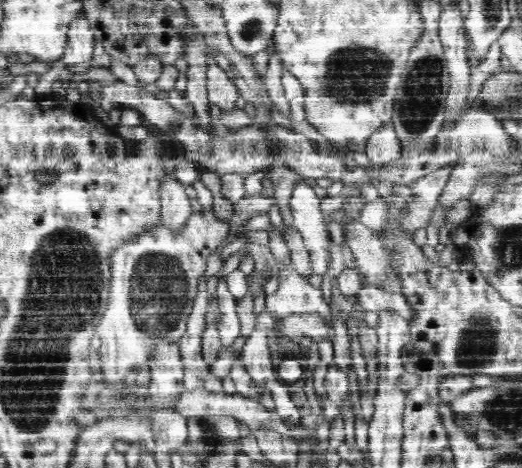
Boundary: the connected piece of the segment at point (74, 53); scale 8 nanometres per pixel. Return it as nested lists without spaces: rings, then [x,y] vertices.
[[[88,21],[74,22],[72,34],[68,34],[68,44],[66,44],[66,50],[61,59],[67,65],[82,64],[82,62],[92,60],[94,42],[95,38],[88,26]]]

